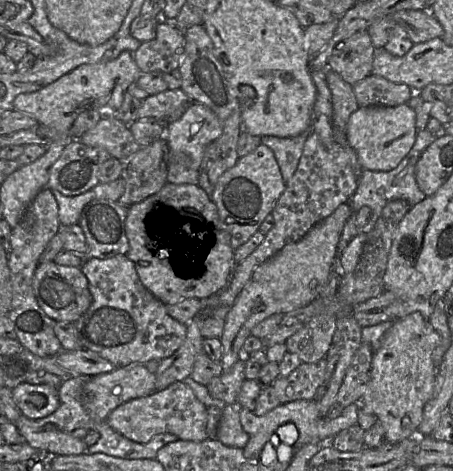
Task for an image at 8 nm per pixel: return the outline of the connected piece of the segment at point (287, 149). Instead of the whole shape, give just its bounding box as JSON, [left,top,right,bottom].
[261,129,311,182]

